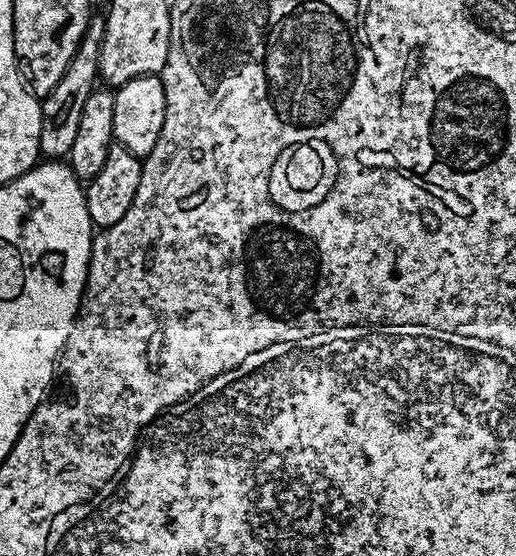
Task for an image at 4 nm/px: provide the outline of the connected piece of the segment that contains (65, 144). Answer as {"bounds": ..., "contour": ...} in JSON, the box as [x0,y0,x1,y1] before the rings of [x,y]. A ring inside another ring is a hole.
{"bounds":[39,21,104,159],"contour":[[[90,21],[75,56],[71,56],[71,62],[67,64],[67,72],[63,72],[63,76],[59,76],[59,84],[55,84],[55,88],[51,88],[51,92],[40,99],[39,148],[46,159],[64,159],[71,152],[71,144],[75,144],[75,136],[79,136],[79,120],[83,116],[87,96],[93,94],[99,82],[99,52],[104,34],[104,21]]]}

